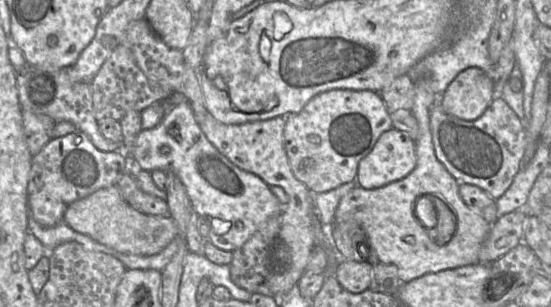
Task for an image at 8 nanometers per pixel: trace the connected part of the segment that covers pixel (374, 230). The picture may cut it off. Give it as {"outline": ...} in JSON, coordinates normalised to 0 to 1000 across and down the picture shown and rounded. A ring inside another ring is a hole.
{"outline":[[[771,264],[751,270],[746,368],[759,401],[759,443],[753,456],[755,544],[731,583],[688,612],[642,609],[619,645],[606,700],[606,723],[644,723],[664,756],[688,857],[715,866],[728,925],[779,889],[869,853],[871,811],[893,736],[871,694],[842,661],[833,629],[833,593],[789,505],[780,358],[795,329],[799,316],[779,290]],[[771,635],[786,635],[808,658],[828,707],[826,756],[809,795],[789,792],[768,736],[757,651]]]}

